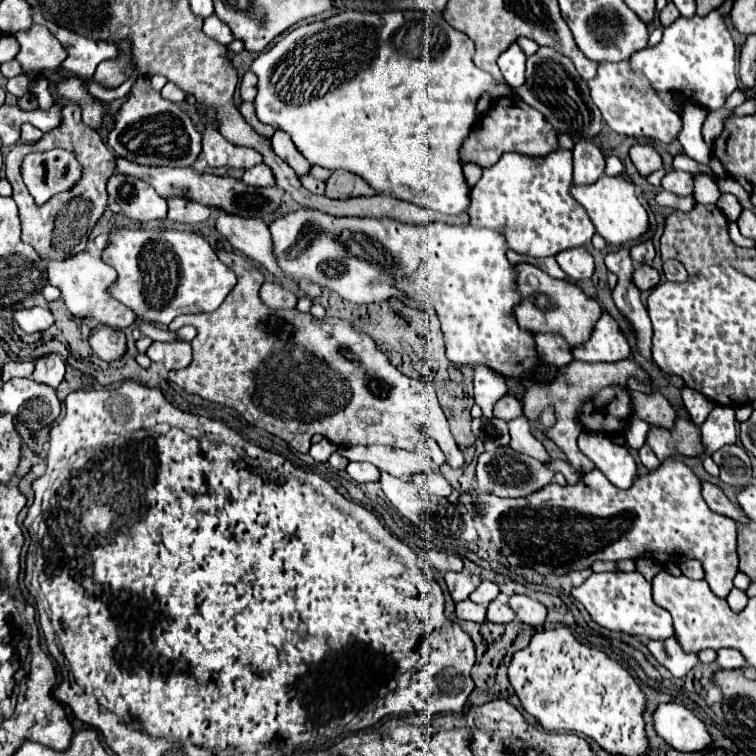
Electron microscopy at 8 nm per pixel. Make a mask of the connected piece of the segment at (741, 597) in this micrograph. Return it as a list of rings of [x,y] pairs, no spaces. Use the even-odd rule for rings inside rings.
[[[732,589],[730,591],[730,595],[726,597],[726,601],[728,601],[728,605],[734,609],[734,611],[740,611],[740,609],[744,609],[746,607],[746,601],[748,601],[748,595],[744,593],[744,591],[740,591],[740,589]]]

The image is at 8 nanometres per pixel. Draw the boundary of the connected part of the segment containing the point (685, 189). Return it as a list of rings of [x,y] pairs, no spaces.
[[[672,171],[672,173],[664,175],[662,189],[670,191],[670,193],[674,193],[678,197],[690,197],[692,189],[694,189],[694,177],[692,177],[692,173]]]

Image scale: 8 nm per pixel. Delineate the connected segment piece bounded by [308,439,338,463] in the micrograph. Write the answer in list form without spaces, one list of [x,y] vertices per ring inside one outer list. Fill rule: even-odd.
[[[322,439],[320,443],[312,445],[308,453],[312,455],[312,459],[314,459],[314,461],[322,461],[322,463],[324,463],[324,461],[326,461],[326,459],[336,451],[336,449],[338,449],[338,447],[336,447],[334,443],[330,443],[328,439]]]

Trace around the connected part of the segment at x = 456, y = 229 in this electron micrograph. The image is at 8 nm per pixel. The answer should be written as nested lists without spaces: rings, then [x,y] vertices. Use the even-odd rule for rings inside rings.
[[[298,209],[294,213],[282,215],[278,219],[274,219],[270,223],[270,233],[272,233],[272,243],[274,243],[274,257],[276,263],[282,271],[280,277],[274,277],[274,281],[278,285],[290,285],[296,287],[300,283],[300,279],[308,279],[320,287],[326,287],[330,291],[336,291],[342,299],[352,301],[352,303],[374,303],[374,301],[386,301],[390,297],[398,297],[402,299],[406,305],[422,305],[428,311],[438,313],[440,323],[442,323],[442,331],[444,331],[444,345],[446,345],[446,355],[452,363],[456,363],[458,367],[462,365],[486,365],[492,371],[500,373],[502,377],[530,377],[536,371],[536,365],[540,363],[540,359],[536,357],[536,345],[534,345],[534,337],[528,331],[522,331],[514,319],[514,305],[520,303],[520,295],[516,293],[514,287],[514,267],[508,263],[506,259],[506,241],[502,237],[500,231],[492,231],[492,229],[478,229],[472,225],[446,225],[446,223],[430,223],[430,225],[406,225],[406,223],[398,223],[398,221],[390,221],[390,219],[358,219],[358,217],[332,217],[326,215],[322,211],[312,211],[312,209]],[[324,261],[332,261],[332,271],[318,271],[318,265]]]

